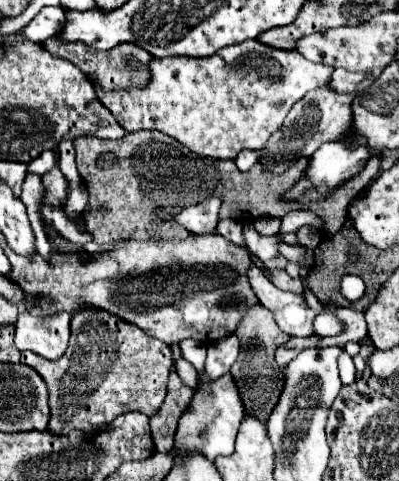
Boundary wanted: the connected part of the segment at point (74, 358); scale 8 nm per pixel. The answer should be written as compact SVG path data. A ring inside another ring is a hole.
M80 308L72 314L72 336L68 350L62 358L50 362L46 358L38 358L34 352L22 352L22 364L32 366L42 374L48 386L50 394L50 424L48 430L54 430L56 434L68 434L74 428L80 430L96 430L104 424L110 424L116 416L138 410L146 416L154 416L160 410L160 404L166 396L166 380L170 374L172 362L172 350L164 342L158 342L156 338L150 338L144 330L138 326L130 326L128 322L122 322L122 318L112 316L106 310L98 308ZM88 312L98 312L94 318L88 316Z

